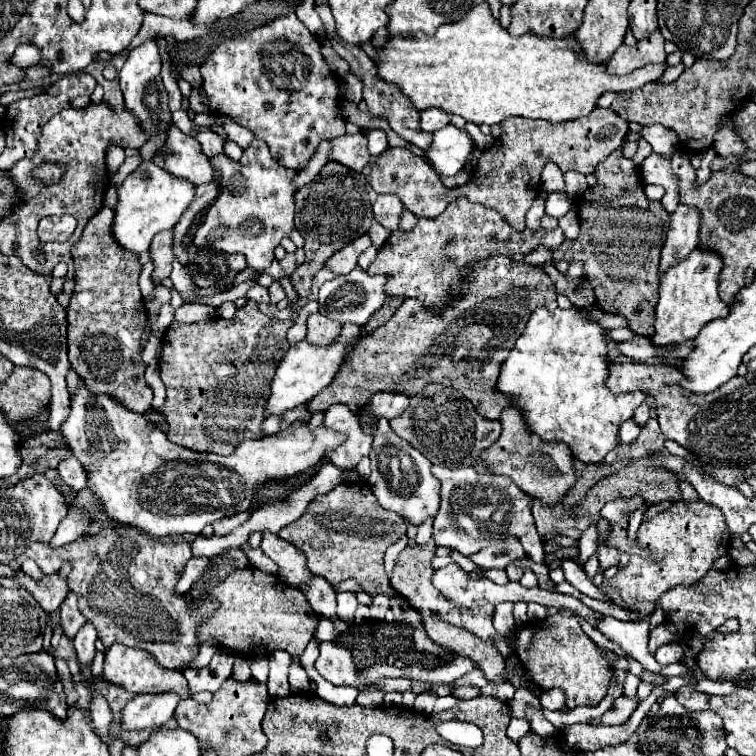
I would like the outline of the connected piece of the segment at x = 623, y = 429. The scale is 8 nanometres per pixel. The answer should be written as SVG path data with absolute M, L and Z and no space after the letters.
M631 417L621 423L619 427L619 445L631 445L641 435L641 425Z

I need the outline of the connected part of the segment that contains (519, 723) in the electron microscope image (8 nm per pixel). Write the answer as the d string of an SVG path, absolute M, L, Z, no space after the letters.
M511 719L511 723L509 723L509 727L507 727L507 735L513 739L513 741L517 741L521 735L525 735L525 733L529 733L530 726L527 723L527 719Z

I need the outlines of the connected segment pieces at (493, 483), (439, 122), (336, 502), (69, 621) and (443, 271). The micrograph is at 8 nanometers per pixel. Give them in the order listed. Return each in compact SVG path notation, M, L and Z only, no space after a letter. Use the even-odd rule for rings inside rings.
M433 465L431 471L441 481L441 509L433 523L433 539L437 545L451 547L469 557L479 551L479 541L481 547L487 547L499 537L517 535L531 561L545 563L543 541L535 529L529 495L525 495L511 479L505 475L477 475L473 467L451 469L445 465ZM471 531L475 531L475 539L479 539L477 545Z
M431 107L427 111L421 111L421 127L425 131L433 133L449 123L451 123L451 115L447 115L445 111L439 111L439 107Z
M355 481L355 483L341 483L335 489L331 489L327 495L317 495L307 505L307 511L295 523L287 525L279 533L279 537L293 543L295 547L299 547L299 551L305 553L307 569L313 575L325 577L329 583L339 583L343 579L355 579L367 595L383 593L391 601L395 599L403 611L403 617L407 619L415 649L421 653L433 653L439 659L451 659L453 653L449 653L439 643L431 641L431 637L427 635L423 627L421 615L413 611L407 599L395 591L395 587L391 585L387 577L383 555L387 547L399 541L405 533L407 533L407 527L403 519L399 519L399 515L395 515L393 511L379 507L369 483Z
M69 591L69 595L60 605L60 618L61 627L65 631L65 635L69 635L69 639L73 639L77 629L81 629L81 625L87 622L79 610L78 598L73 591Z
M459 197L435 219L422 218L411 231L397 231L379 249L377 259L369 265L369 273L387 273L387 295L415 297L429 305L441 305L445 297L463 289L459 271L471 267L475 261L489 255L525 255L531 249L545 245L555 247L563 241L563 229L525 229L515 231L497 211L482 205L473 205L469 199Z

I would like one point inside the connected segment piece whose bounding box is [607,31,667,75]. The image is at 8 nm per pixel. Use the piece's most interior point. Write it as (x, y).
(628, 57)

